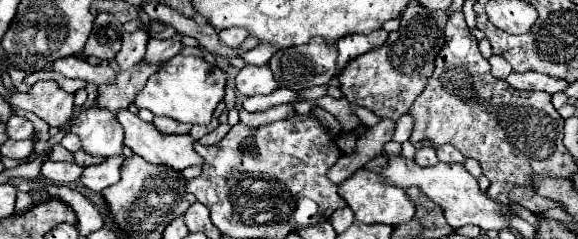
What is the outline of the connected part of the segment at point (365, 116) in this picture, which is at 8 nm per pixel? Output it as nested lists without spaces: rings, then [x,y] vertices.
[[[354,105],[354,113],[360,117],[360,121],[362,121],[366,127],[376,125],[376,123],[380,121],[380,117],[378,117],[378,115],[374,115],[374,113],[370,113],[366,107],[356,107],[356,105]]]

